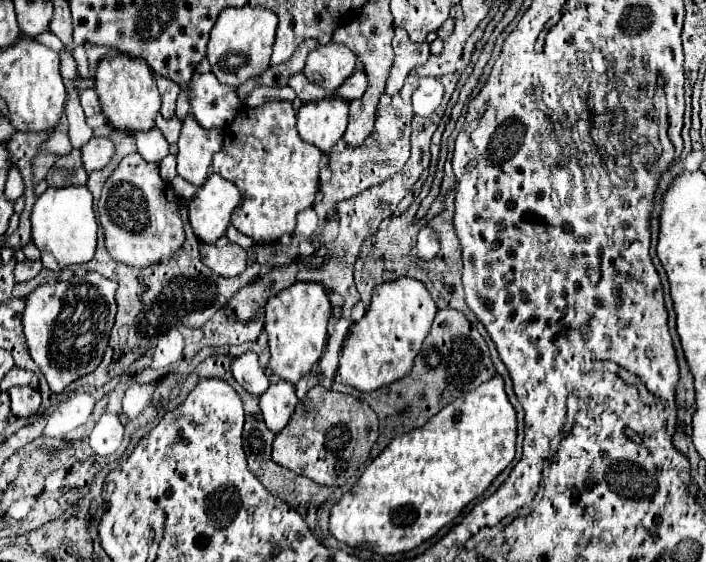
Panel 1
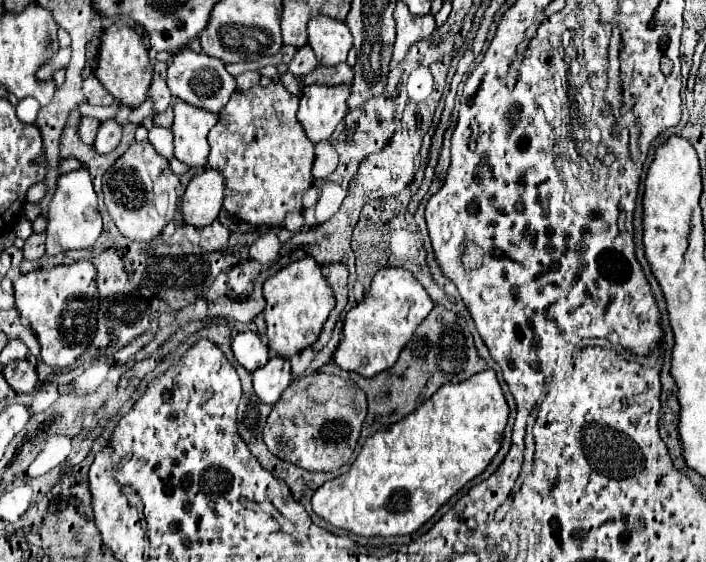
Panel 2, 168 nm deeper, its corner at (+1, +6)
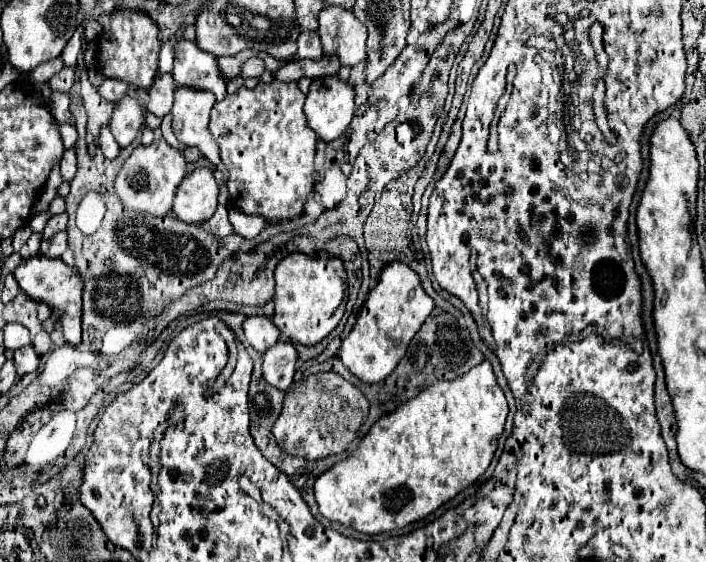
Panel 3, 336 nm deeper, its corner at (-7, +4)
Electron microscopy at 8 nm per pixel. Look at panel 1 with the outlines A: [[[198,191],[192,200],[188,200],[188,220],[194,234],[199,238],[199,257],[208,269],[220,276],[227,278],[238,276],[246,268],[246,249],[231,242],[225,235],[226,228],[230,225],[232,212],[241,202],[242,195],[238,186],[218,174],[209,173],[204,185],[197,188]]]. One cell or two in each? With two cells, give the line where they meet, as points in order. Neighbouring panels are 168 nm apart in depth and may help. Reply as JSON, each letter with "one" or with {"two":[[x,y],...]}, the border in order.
{"A":{"two":[[224,235],[214,241],[200,243]]}}

